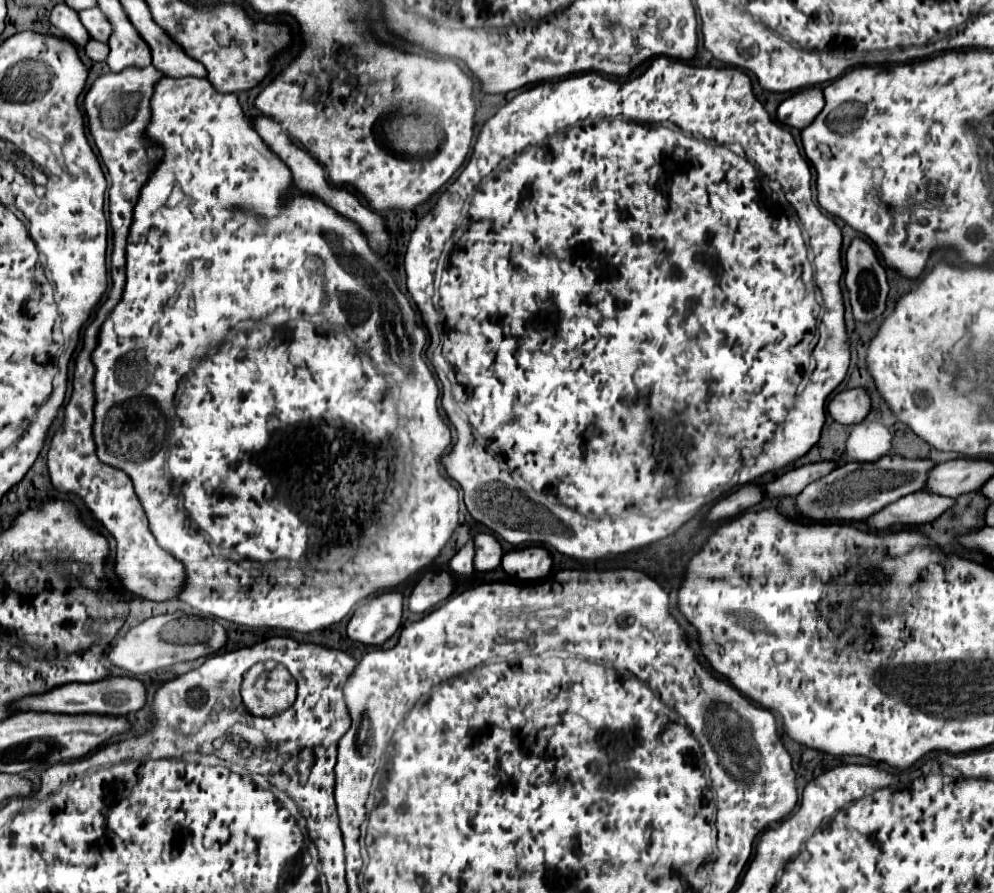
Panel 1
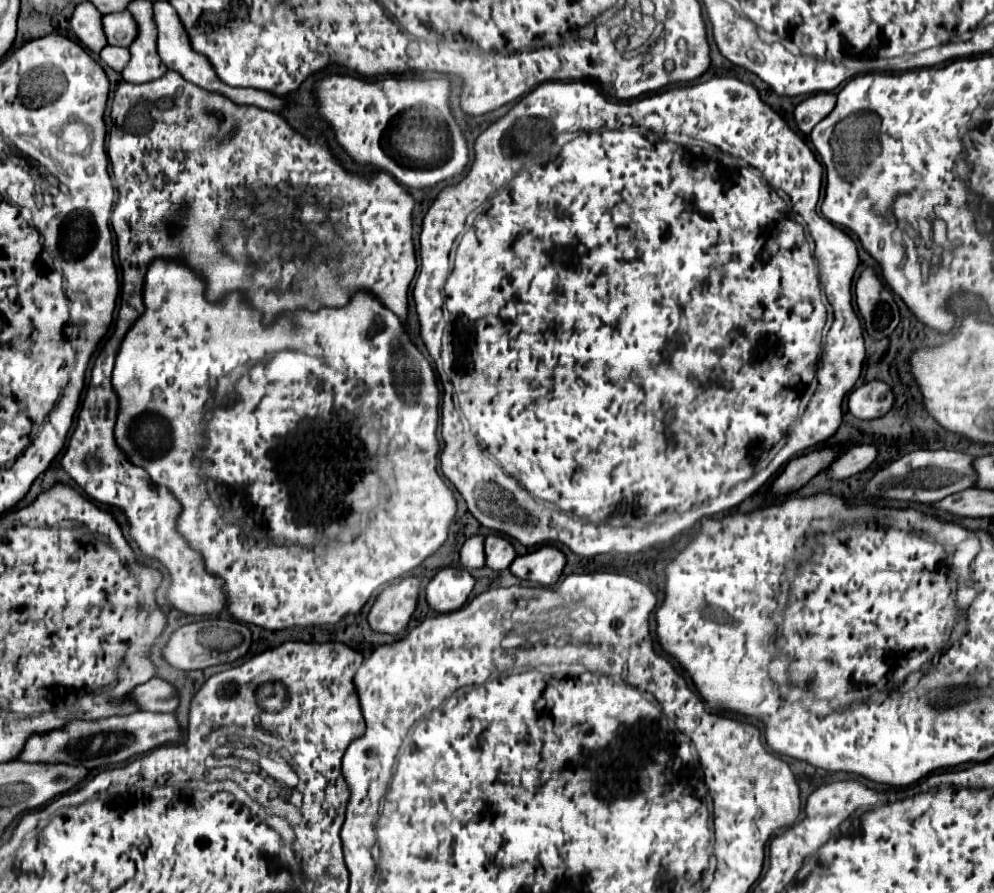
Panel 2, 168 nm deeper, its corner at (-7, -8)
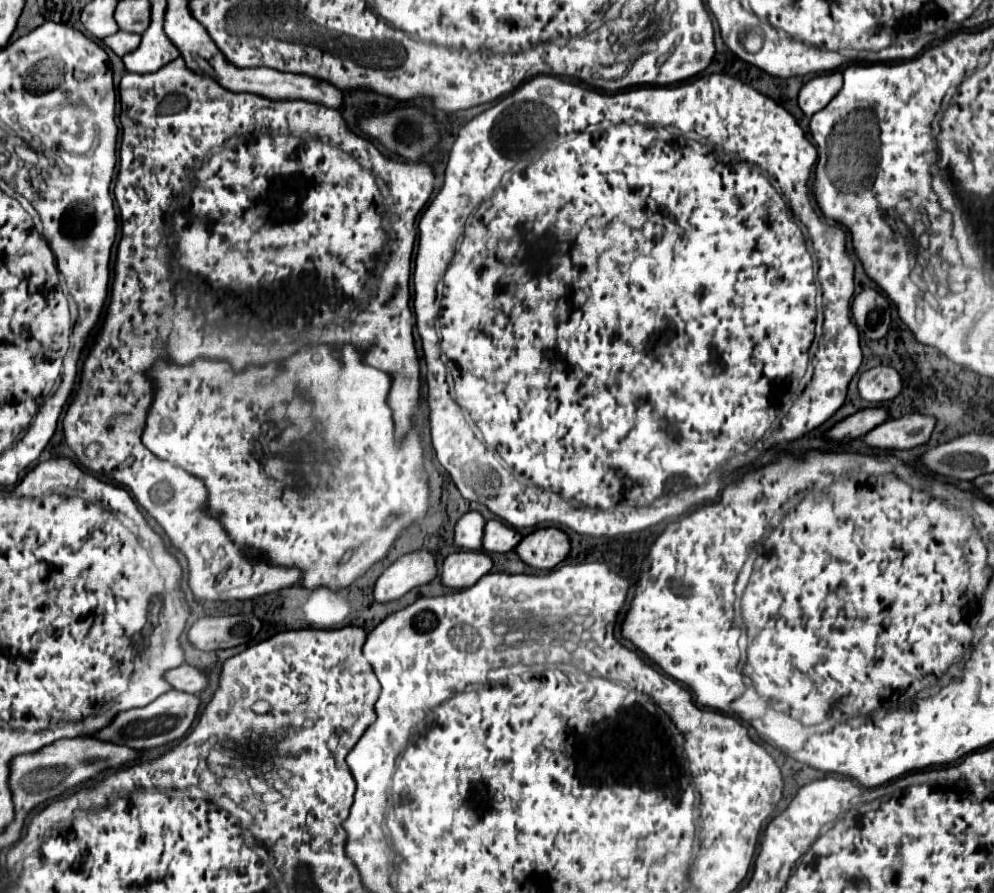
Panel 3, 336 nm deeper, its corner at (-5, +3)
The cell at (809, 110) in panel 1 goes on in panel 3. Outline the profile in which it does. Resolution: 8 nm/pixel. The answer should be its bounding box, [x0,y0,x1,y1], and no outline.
[798,73,842,117]

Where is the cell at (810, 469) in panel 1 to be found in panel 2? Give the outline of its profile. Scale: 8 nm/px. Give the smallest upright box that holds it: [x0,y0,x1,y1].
[828,444,878,480]

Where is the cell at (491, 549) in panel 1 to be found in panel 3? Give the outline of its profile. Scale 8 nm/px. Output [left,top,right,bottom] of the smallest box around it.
[484,519,522,553]

